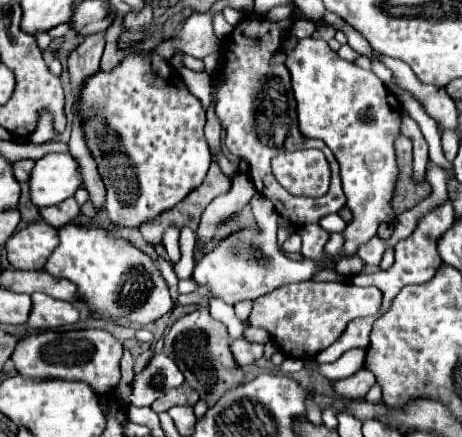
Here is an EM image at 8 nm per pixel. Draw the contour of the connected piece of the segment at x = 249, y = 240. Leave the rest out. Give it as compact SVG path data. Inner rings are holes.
M259 193L253 195L253 201L255 201L253 215L255 215L257 227L245 229L245 231L239 231L239 233L227 237L211 253L207 253L207 257L203 257L199 263L195 263L195 269L193 269L193 279L199 285L209 285L211 295L221 297L229 305L235 305L237 301L245 301L245 299L257 299L257 297L267 295L273 289L289 285L289 283L307 281L317 269L321 269L311 259L303 259L303 261L287 259L277 245L279 215L275 213L275 207L271 205L271 201L267 201Z

